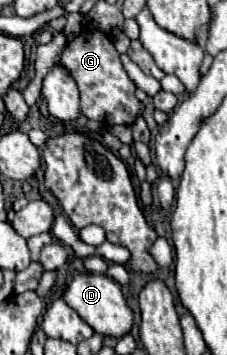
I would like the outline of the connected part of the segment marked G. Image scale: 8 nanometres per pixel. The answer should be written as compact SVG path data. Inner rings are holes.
M85 29L81 35L77 35L71 43L67 43L63 55L61 55L61 65L71 73L79 87L81 95L81 113L87 119L107 123L109 125L131 125L141 109L143 103L135 97L135 87L129 75L125 73L119 53L113 45L113 39L97 29Z

